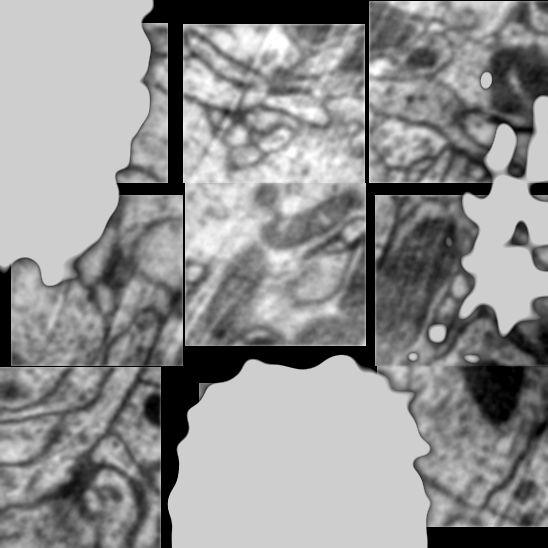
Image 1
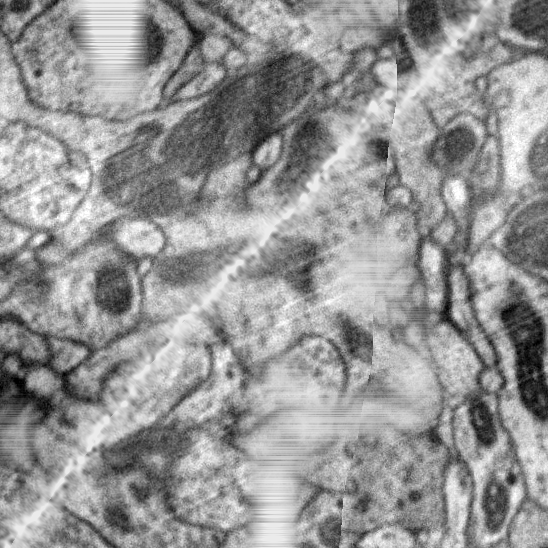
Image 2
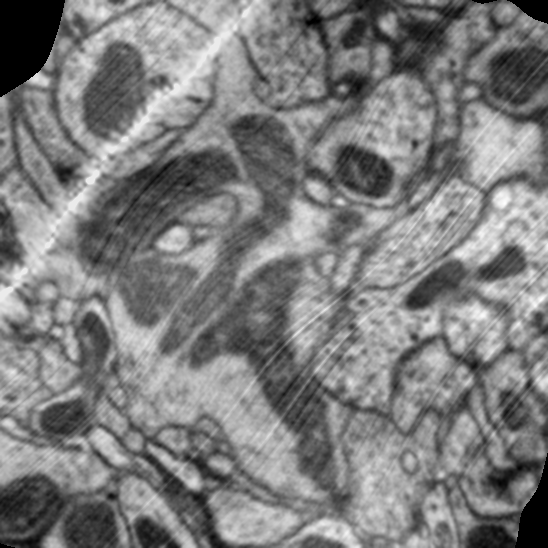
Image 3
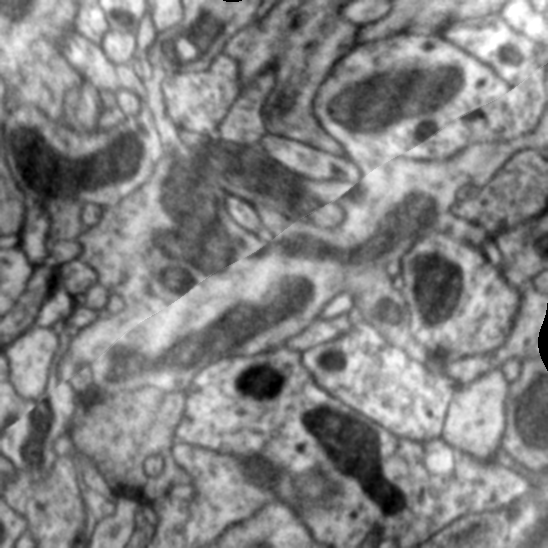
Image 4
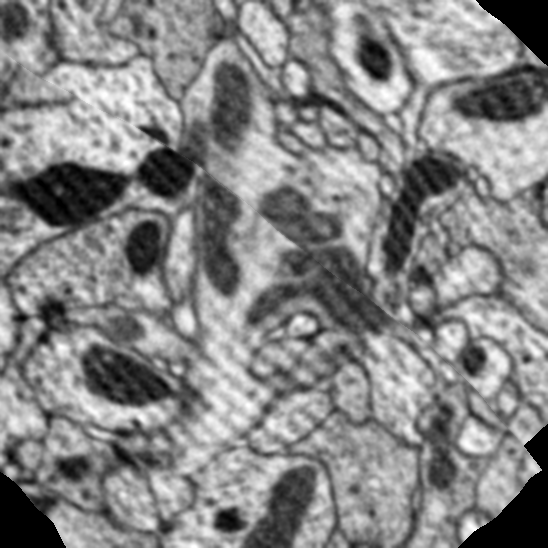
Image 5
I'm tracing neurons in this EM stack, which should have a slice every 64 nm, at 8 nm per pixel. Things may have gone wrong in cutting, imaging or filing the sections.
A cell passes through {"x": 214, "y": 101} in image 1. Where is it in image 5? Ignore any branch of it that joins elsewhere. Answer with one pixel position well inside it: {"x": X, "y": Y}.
{"x": 266, "y": 34}

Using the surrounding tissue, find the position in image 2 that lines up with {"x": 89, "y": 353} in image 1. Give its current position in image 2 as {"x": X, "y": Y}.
{"x": 170, "y": 437}

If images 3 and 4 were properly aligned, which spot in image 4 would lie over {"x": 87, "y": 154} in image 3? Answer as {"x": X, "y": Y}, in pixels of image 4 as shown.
{"x": 305, "y": 106}

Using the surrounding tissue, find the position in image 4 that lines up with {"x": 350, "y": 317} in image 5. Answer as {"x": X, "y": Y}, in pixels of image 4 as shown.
{"x": 199, "y": 179}

